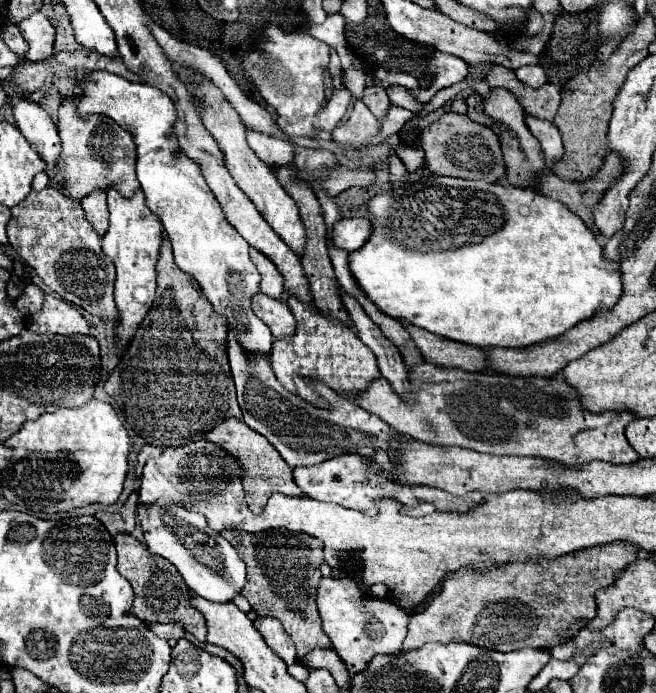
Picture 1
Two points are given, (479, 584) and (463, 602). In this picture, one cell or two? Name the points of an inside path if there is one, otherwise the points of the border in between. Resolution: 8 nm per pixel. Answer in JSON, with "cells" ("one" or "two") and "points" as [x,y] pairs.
{"cells":"one","points":[[467,604]]}

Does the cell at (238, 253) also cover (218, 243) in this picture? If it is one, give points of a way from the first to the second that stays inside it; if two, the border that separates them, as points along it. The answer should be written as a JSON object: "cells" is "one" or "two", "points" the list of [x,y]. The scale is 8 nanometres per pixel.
{"cells":"one","points":[[228,247]]}

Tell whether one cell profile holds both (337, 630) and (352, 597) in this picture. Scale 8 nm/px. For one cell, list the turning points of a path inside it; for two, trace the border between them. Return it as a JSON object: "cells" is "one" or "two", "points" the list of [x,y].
{"cells":"one","points":[[350,615]]}

